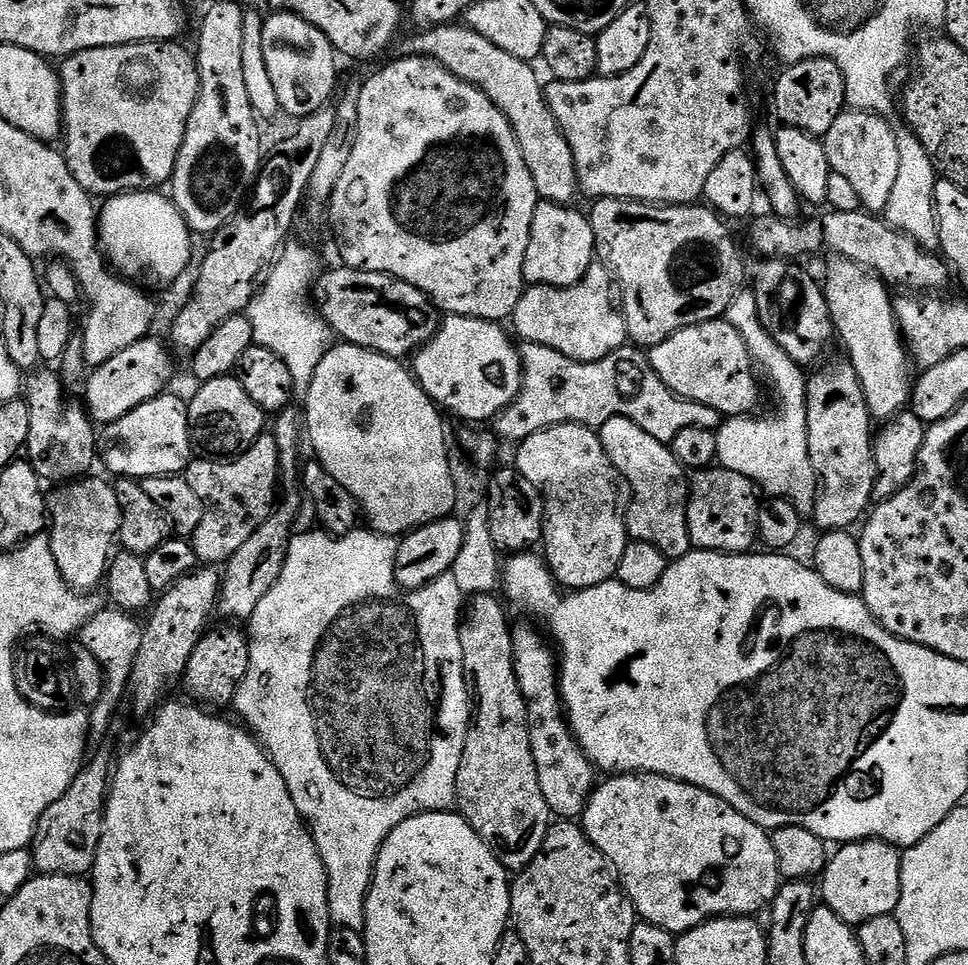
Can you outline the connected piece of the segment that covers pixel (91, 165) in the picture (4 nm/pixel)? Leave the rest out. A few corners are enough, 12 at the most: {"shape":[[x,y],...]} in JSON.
{"shape":[[180,42],[59,65],[93,198],[171,181],[200,89]]}

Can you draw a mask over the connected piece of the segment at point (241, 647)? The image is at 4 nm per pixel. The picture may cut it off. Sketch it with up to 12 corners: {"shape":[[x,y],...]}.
{"shape":[[240,626],[209,627],[182,677],[193,701],[235,701],[250,650]]}

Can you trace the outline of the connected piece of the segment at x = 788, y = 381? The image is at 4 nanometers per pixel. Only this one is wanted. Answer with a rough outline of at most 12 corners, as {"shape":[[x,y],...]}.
{"shape":[[733,302],[742,334],[776,395],[773,416],[745,414],[715,429],[716,464],[788,500],[818,481],[810,462],[808,376]]}

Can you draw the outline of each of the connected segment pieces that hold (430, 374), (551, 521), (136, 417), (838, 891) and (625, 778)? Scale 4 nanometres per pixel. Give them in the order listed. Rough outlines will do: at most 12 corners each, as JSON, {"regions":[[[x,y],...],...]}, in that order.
{"regions":[[[445,315],[415,380],[448,416],[495,421],[524,381],[513,337]],[[599,431],[519,441],[557,584],[613,579],[632,491]],[[155,396],[103,429],[116,478],[183,473],[188,404]],[[854,840],[831,853],[823,907],[853,926],[893,915],[901,849]],[[669,776],[597,783],[582,827],[643,923],[765,911],[772,837]]]}

